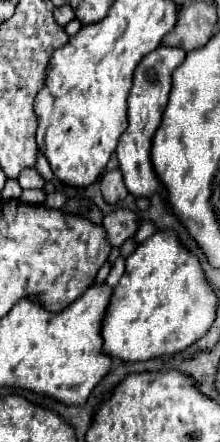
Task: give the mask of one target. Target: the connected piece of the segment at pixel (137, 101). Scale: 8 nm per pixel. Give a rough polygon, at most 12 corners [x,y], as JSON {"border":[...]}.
{"border":[[159,46],[135,68],[129,128],[117,144],[133,196],[153,196],[159,180],[151,140],[161,124],[171,74],[183,48]]}

